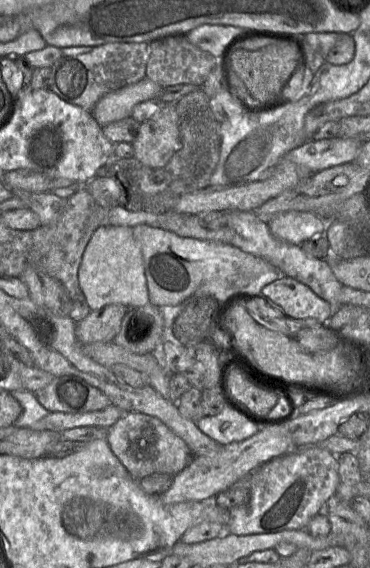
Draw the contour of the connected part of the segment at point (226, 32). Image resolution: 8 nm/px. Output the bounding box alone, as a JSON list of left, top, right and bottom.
[185,25,268,59]

